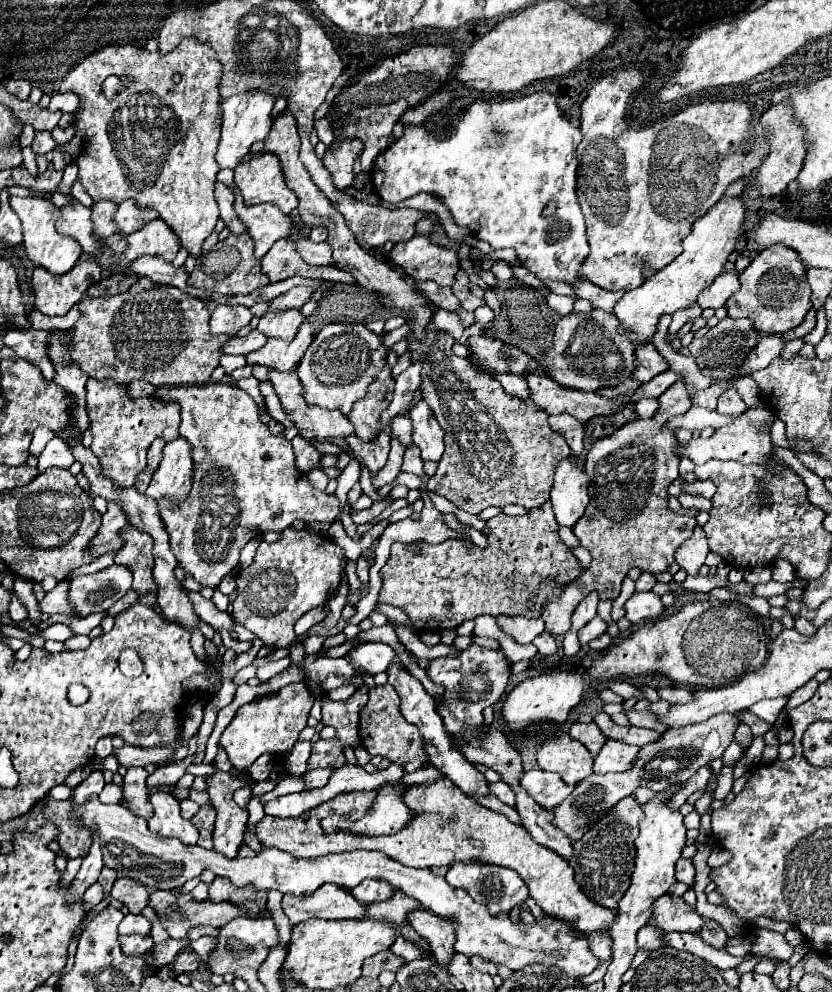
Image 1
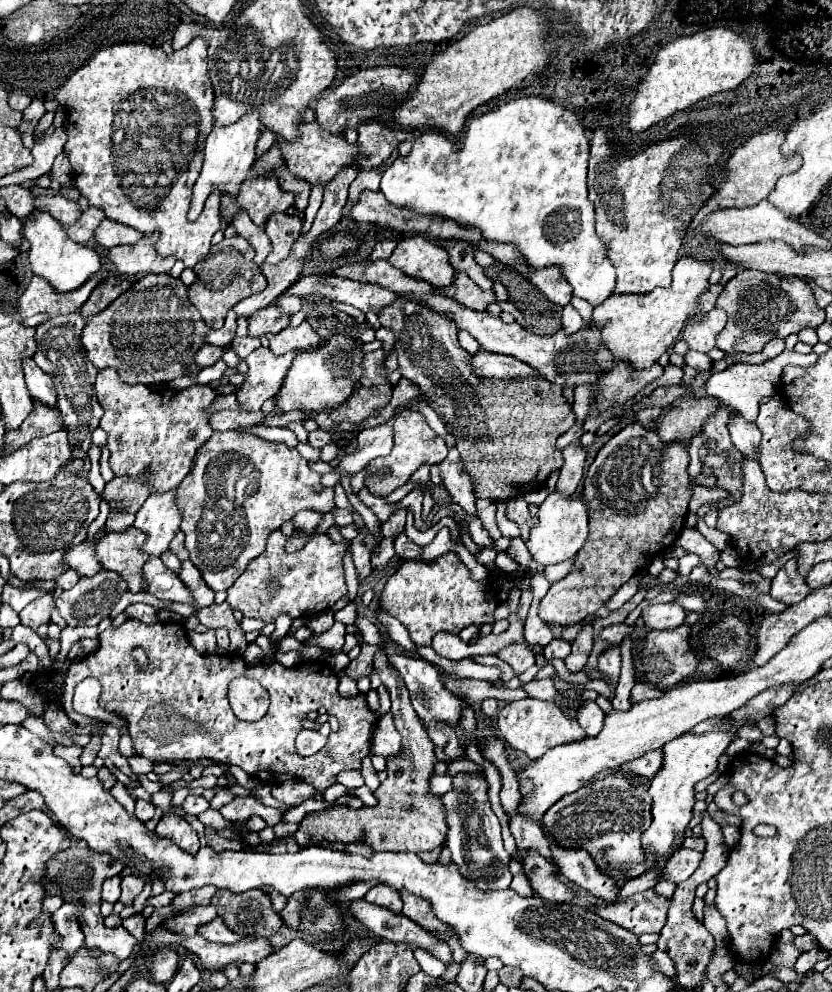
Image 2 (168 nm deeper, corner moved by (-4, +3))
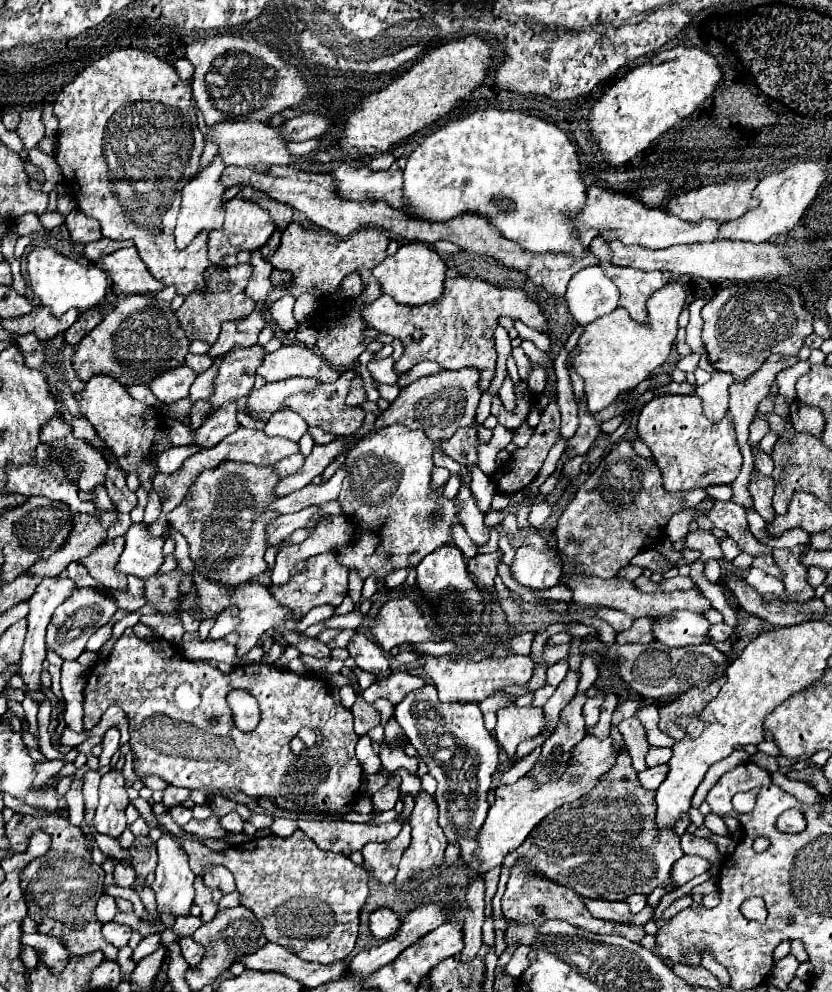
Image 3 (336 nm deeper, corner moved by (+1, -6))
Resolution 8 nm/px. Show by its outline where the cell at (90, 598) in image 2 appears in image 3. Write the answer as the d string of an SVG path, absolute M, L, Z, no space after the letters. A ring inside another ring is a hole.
M87 587L87 589L75 589L71 593L71 597L61 603L55 613L53 613L53 621L49 623L47 629L47 637L49 641L57 641L57 655L63 659L77 659L83 651L85 651L85 643L87 639L103 625L107 625L111 621L111 617L117 611L117 601L111 595L101 593L95 587Z

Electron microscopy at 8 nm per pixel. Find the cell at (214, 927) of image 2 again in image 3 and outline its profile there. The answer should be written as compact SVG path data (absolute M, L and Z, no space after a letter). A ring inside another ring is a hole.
M183 937L179 941L179 945L181 945L181 955L187 959L189 967L195 967L195 965L199 965L203 961L205 947L201 943L197 943L193 937Z

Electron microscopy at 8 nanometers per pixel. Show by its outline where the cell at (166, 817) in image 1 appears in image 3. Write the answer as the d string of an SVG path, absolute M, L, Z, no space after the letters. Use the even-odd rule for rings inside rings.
M163 833L157 841L157 855L159 865L151 889L155 891L159 913L171 911L177 917L189 915L189 907L195 897L195 875L189 869L189 855L179 845L177 835Z

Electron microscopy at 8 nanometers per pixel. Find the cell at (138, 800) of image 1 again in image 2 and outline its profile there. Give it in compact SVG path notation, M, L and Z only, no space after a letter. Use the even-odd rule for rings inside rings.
M138 800L138 802L136 802L136 816L138 816L138 820L142 820L142 822L152 820L152 816L154 816L154 806L152 806L150 802Z

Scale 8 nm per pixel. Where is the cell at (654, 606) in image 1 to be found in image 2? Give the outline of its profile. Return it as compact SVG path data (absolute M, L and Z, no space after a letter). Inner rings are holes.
M650 604L642 612L648 630L674 630L686 622L686 616L688 610L680 604Z

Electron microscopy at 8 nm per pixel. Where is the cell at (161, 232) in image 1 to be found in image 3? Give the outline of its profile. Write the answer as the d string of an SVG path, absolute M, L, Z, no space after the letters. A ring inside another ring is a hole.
M135 247L119 249L103 257L101 267L123 293L157 293L165 287L149 273Z

